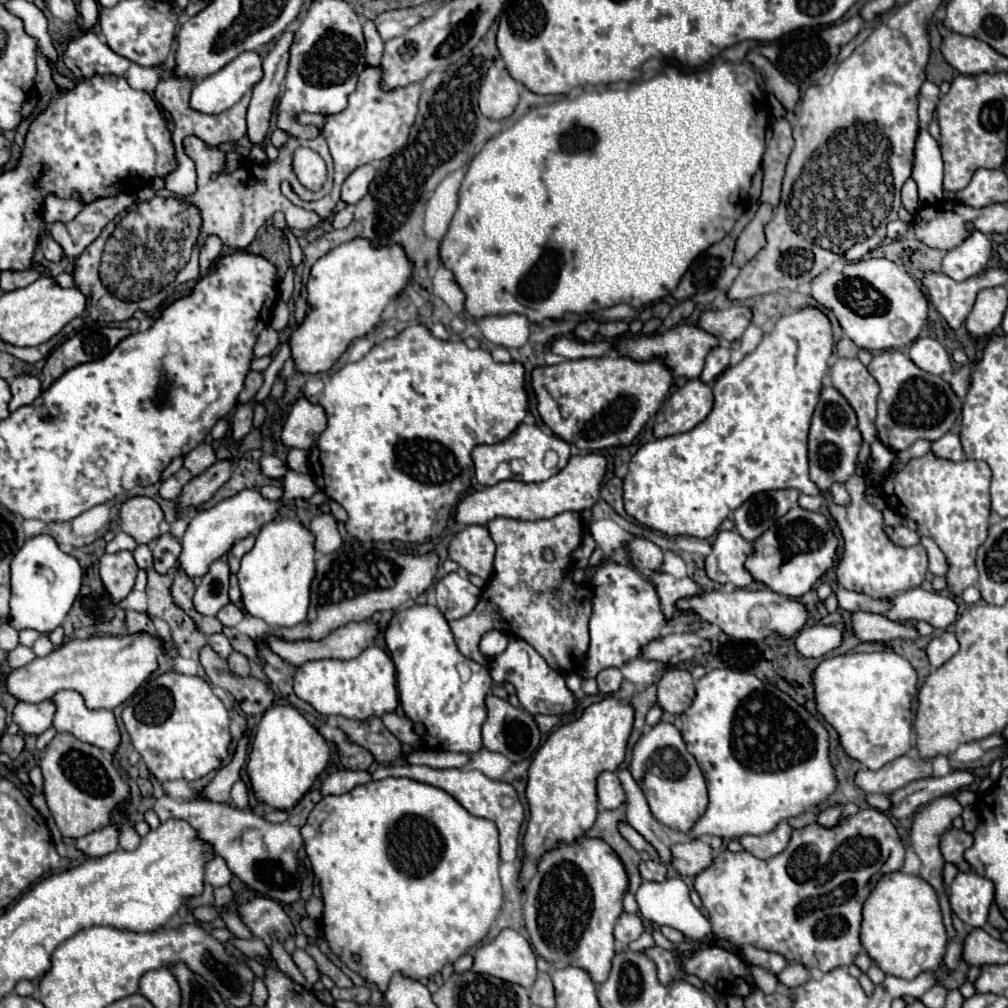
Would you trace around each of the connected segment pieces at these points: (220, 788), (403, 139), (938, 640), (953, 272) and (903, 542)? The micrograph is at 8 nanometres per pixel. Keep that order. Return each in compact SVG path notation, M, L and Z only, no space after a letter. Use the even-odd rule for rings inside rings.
M248 736L240 738L232 762L228 766L220 768L216 772L216 776L212 778L212 782L200 792L200 798L202 800L226 802L230 798L230 790L232 790L234 782L240 780L240 768L246 764L246 744L248 744Z
M368 66L358 78L356 92L348 98L348 108L340 114L326 116L326 126L324 126L322 134L324 134L330 154L334 158L334 188L332 188L332 192L318 202L304 202L292 192L290 183L284 181L281 183L281 192L292 204L312 210L322 220L326 220L334 212L336 204L340 202L342 182L356 168L360 168L368 162L374 162L374 160L384 160L384 158L392 156L394 152L398 152L408 142L408 132L410 132L410 128L416 120L416 112L418 112L422 82L408 84L404 88L394 88L394 90L386 92L386 90L382 90L380 80L382 80L382 70Z
M944 632L944 634L930 640L926 652L928 652L930 664L934 668L938 668L958 652L958 640L956 640L956 636L952 632Z
M968 224L968 236L960 246L946 252L942 272L954 280L966 280L980 274L992 256L992 242L986 234Z
M898 526L898 528L894 528L892 542L900 544L900 546L914 546L920 542L920 534L916 530L906 528L906 526Z

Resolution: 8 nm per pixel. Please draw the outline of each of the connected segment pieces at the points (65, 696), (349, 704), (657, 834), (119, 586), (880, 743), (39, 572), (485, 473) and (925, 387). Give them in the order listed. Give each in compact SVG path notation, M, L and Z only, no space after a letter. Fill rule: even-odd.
M74 690L56 692L50 698L56 706L54 728L70 732L80 742L94 744L106 752L114 752L120 744L120 732L112 710L88 710L84 698Z
M368 646L352 660L310 660L302 664L294 674L294 692L324 716L366 720L368 716L394 712L398 706L396 668L392 658L378 646Z
M618 770L618 778L622 782L622 788L626 792L626 804L628 804L628 824L644 836L648 844L658 852L658 858L662 864L670 864L672 854L670 854L670 838L664 830L664 826L652 816L648 802L634 782L632 774L628 770Z
M122 550L116 554L104 554L100 558L100 578L114 602L120 602L134 588L138 566L132 552Z
M864 652L844 654L824 660L814 672L816 708L836 728L846 754L862 762L870 770L908 754L912 749L912 700L918 694L918 674L912 664L896 652Z
M40 534L24 542L10 564L10 626L16 630L32 628L40 634L50 634L62 626L72 602L80 592L82 568L76 558L64 554L56 540L48 534Z
M520 424L508 438L496 442L496 444L478 444L472 450L472 462L474 462L474 470L476 470L476 480L484 486L494 486L502 480L524 480L524 482L542 482L548 480L550 476L554 476L558 470L562 470L566 466L570 458L570 444L550 436L546 432L542 432L538 426L530 426L530 424ZM548 450L554 450L558 454L558 464L550 470L544 466L544 456Z
M886 350L876 354L868 364L868 372L880 384L876 430L878 440L886 448L902 452L920 438L934 442L952 430L962 410L962 402L946 380L916 368L916 364L900 350Z

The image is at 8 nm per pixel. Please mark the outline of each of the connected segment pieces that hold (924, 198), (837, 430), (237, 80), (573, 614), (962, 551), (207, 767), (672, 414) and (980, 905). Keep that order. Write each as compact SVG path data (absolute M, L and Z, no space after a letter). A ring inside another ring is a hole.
M920 130L914 150L912 178L918 184L920 206L942 200L942 154L928 130Z
M824 386L820 390L820 398L818 398L812 424L810 424L810 434L808 434L810 480L820 490L828 490L834 482L846 482L854 474L860 444L862 444L862 436L858 430L854 408L834 386Z
M242 52L232 64L226 64L220 72L196 80L192 92L190 92L190 108L204 114L220 114L234 106L258 80L262 78L262 58L256 52Z
M562 512L548 520L534 520L534 522L522 522L522 520L508 520L508 518L496 518L488 524L488 532L496 544L496 562L494 562L494 576L484 588L482 598L478 606L464 618L452 620L450 628L454 634L454 640L460 648L460 652L482 666L486 666L486 656L478 650L480 636L488 630L502 630L510 636L520 636L526 642L530 642L536 652L556 670L560 672L572 672L578 670L584 662L584 656L588 652L588 618L592 612L592 590L588 586L578 586L568 578L568 566L570 566L570 552L578 548L584 526L578 512ZM552 548L554 550L554 562L544 562L542 550Z
M934 454L914 458L900 472L888 472L882 480L882 498L888 508L918 524L922 536L936 540L948 560L948 588L962 594L964 588L976 584L976 550L988 536L990 520L990 468L982 460L950 462Z
M166 672L158 678L146 680L126 702L122 720L134 748L140 752L150 774L154 774L158 782L198 780L208 772L218 770L228 758L232 744L228 730L230 716L204 678Z
M688 380L658 410L654 436L664 438L692 430L712 410L712 388L702 380Z
M958 872L950 886L950 906L972 928L982 928L994 900L994 884L976 872Z

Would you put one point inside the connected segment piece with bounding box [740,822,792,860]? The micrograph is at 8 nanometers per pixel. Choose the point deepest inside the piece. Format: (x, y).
(764, 846)

